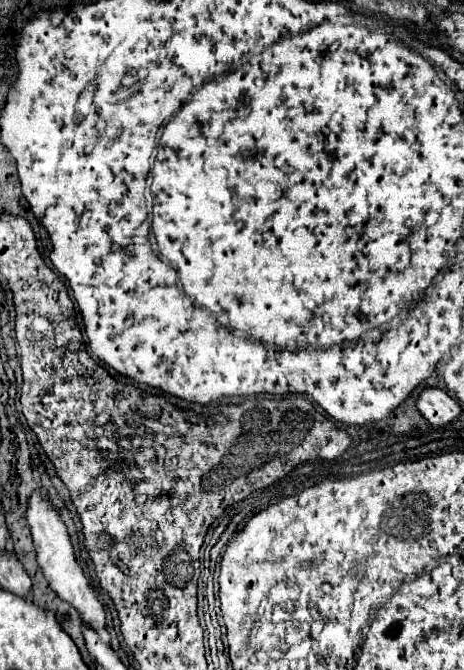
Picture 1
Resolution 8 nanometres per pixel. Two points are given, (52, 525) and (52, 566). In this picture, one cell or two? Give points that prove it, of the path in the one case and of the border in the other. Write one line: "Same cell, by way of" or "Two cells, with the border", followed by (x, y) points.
Same cell, by way of (59, 545)

